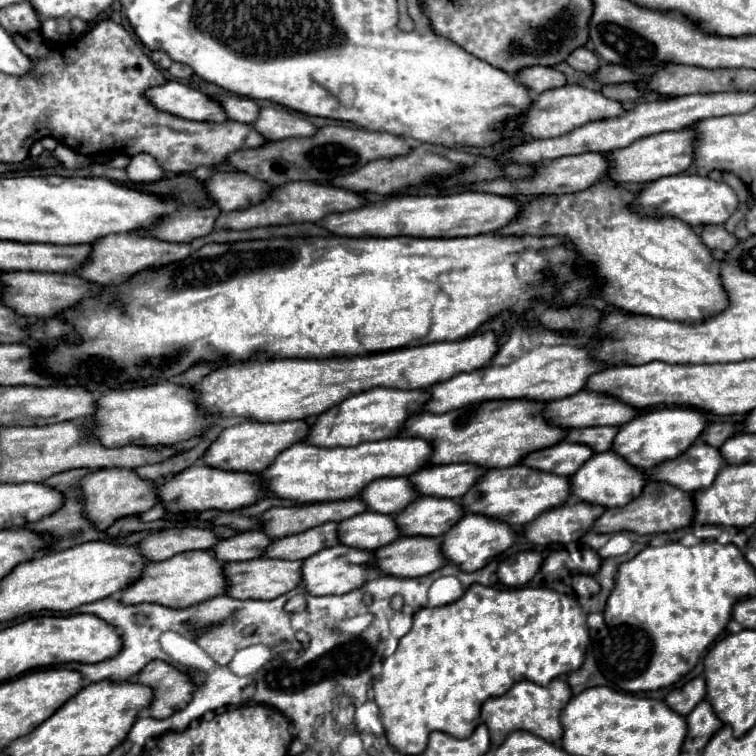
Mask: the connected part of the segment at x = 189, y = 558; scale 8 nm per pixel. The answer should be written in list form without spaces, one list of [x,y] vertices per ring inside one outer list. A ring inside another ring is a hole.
[[[186,551],[166,561],[150,561],[142,569],[142,575],[120,593],[120,603],[158,603],[166,607],[190,607],[202,603],[204,599],[226,595],[226,579],[222,573],[222,565],[224,563],[216,563],[216,559],[208,559],[208,551]]]

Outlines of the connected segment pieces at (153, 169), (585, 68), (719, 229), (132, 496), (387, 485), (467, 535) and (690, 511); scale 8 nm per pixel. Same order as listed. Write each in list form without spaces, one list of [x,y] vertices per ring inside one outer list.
[[[134,155],[126,167],[128,179],[134,183],[152,183],[162,177],[160,167],[156,167],[156,159],[150,155]]]
[[[578,47],[576,51],[572,51],[568,57],[566,57],[566,63],[582,73],[594,73],[598,69],[598,59],[592,51],[584,49],[584,47]]]
[[[704,225],[700,239],[708,249],[722,249],[722,251],[730,251],[738,243],[738,239],[732,233],[728,233],[722,225]]]
[[[100,469],[94,473],[88,473],[78,483],[82,495],[84,495],[84,509],[82,515],[92,521],[96,531],[106,531],[116,519],[138,515],[148,511],[152,505],[158,503],[156,497],[156,483],[140,479],[130,469]]]
[[[376,479],[358,495],[364,499],[368,511],[382,513],[382,515],[396,515],[400,513],[410,501],[418,497],[410,481],[404,479]]]
[[[466,513],[462,517],[462,521],[458,521],[456,525],[452,525],[444,535],[442,535],[442,555],[446,561],[456,563],[464,573],[472,573],[482,569],[488,561],[492,561],[496,555],[500,555],[502,551],[506,551],[516,539],[520,539],[518,529],[510,527],[504,521],[496,521],[484,515],[472,515]]]
[[[646,483],[642,493],[632,499],[624,507],[606,509],[592,525],[594,533],[618,533],[618,531],[634,531],[640,535],[652,535],[652,533],[668,533],[682,529],[686,525],[694,523],[694,507],[690,493],[676,491],[676,487],[668,487],[668,483]]]

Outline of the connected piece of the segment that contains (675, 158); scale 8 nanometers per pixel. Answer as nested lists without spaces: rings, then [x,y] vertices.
[[[686,129],[648,135],[648,137],[636,139],[628,147],[604,153],[604,157],[610,163],[608,175],[616,183],[650,183],[650,181],[656,181],[660,177],[678,175],[692,165],[692,155],[694,155],[694,151],[692,151],[692,131],[686,131]]]

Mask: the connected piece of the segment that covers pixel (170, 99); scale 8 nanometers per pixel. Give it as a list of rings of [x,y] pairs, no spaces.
[[[168,81],[166,85],[150,87],[146,89],[144,97],[158,111],[164,111],[188,121],[216,121],[216,123],[226,121],[226,115],[216,101],[178,81]]]

